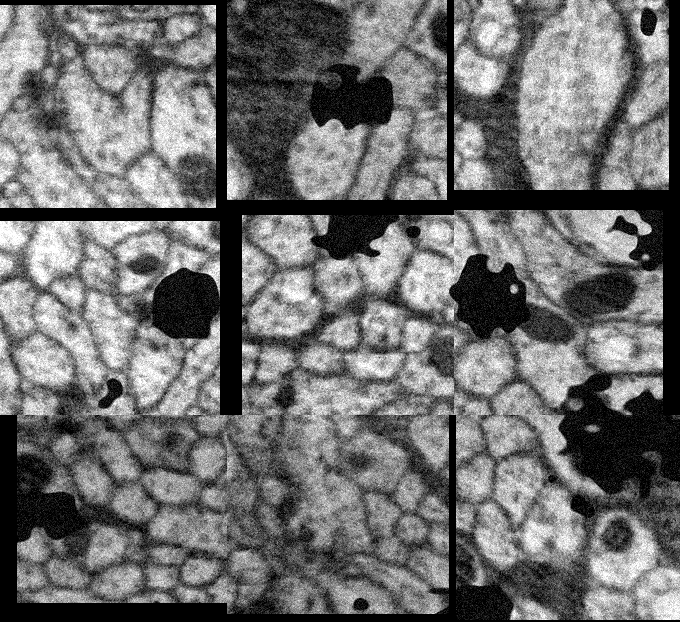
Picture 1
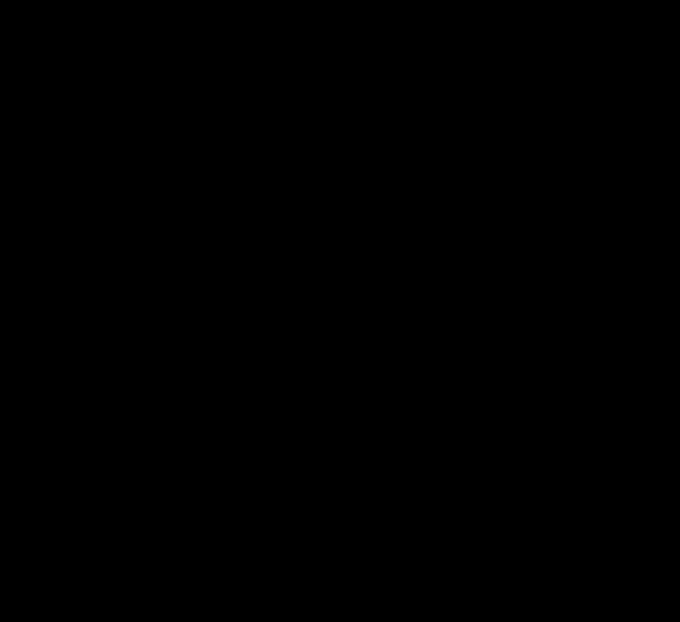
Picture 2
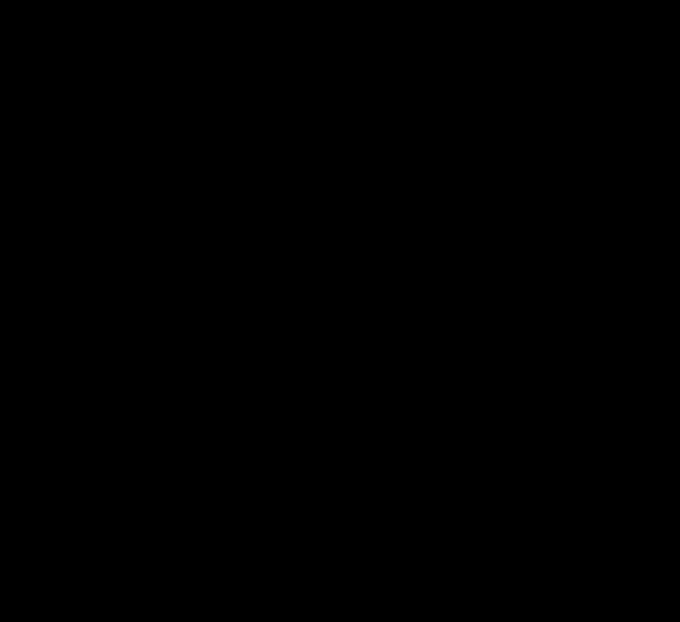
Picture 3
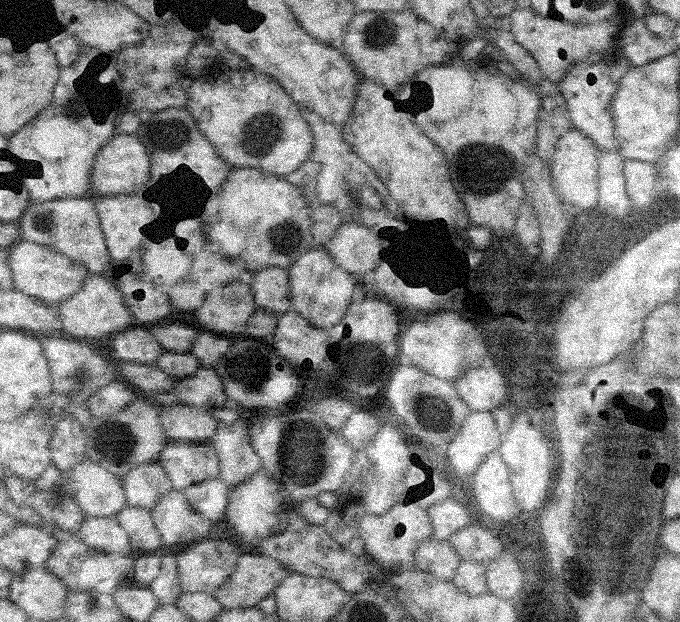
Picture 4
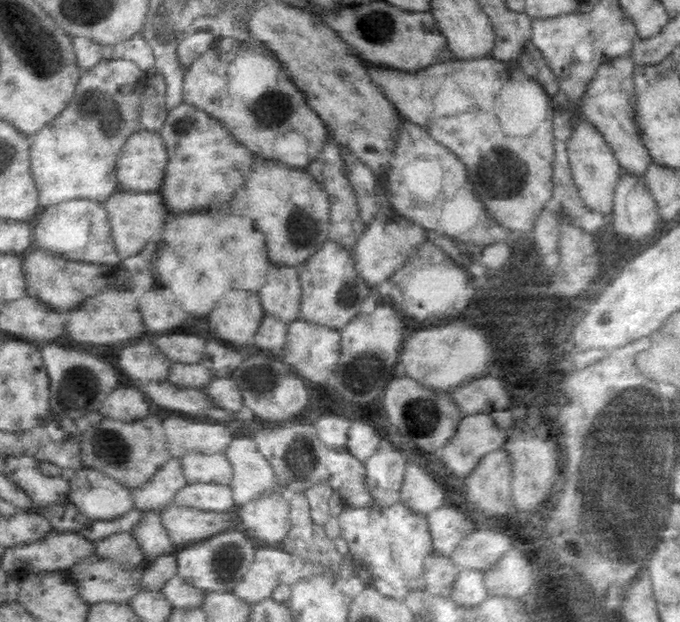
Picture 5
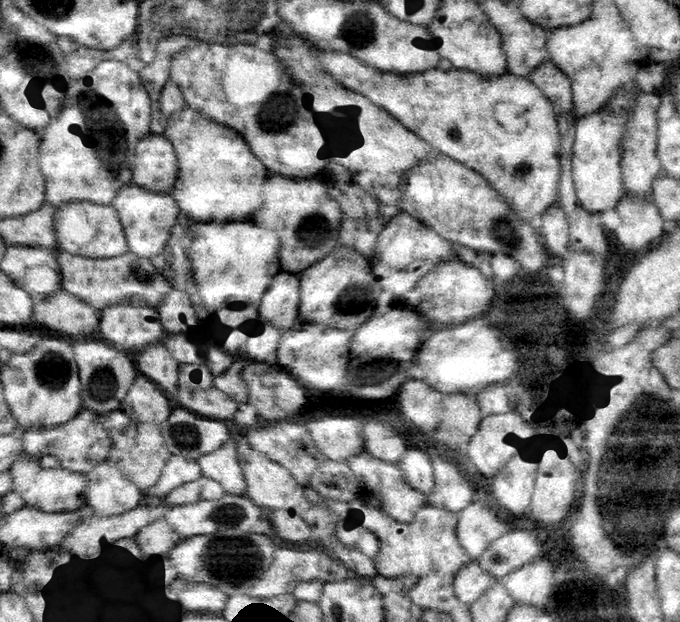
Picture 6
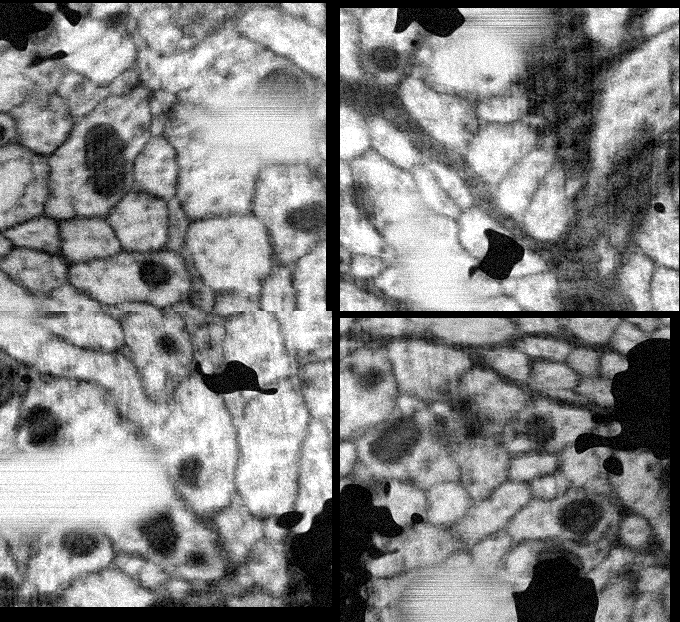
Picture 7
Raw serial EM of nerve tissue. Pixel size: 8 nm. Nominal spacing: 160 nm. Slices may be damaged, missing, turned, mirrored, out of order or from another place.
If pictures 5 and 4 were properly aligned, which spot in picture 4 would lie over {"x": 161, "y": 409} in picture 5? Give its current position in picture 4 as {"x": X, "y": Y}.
{"x": 163, "y": 400}

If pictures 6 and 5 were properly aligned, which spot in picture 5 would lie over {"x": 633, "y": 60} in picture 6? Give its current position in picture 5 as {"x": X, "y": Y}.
{"x": 630, "y": 52}

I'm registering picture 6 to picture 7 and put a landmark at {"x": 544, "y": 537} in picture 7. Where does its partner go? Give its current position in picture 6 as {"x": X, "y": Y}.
{"x": 212, "y": 533}

